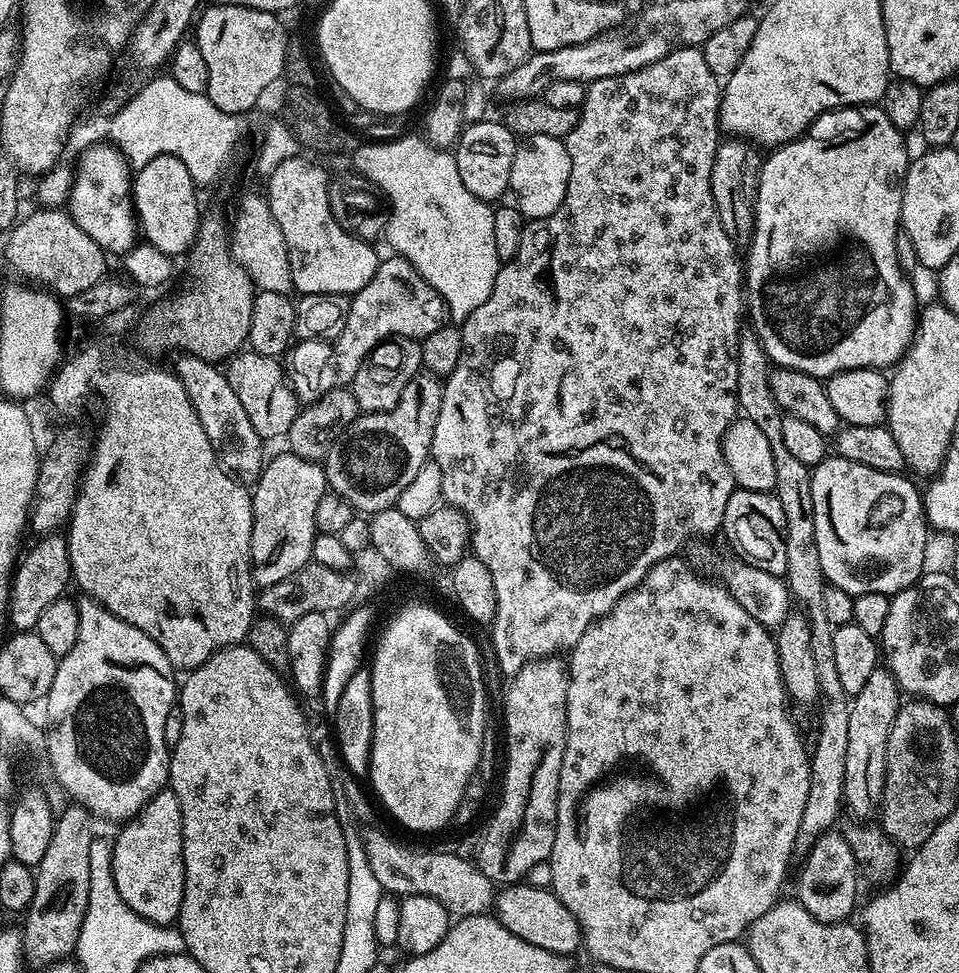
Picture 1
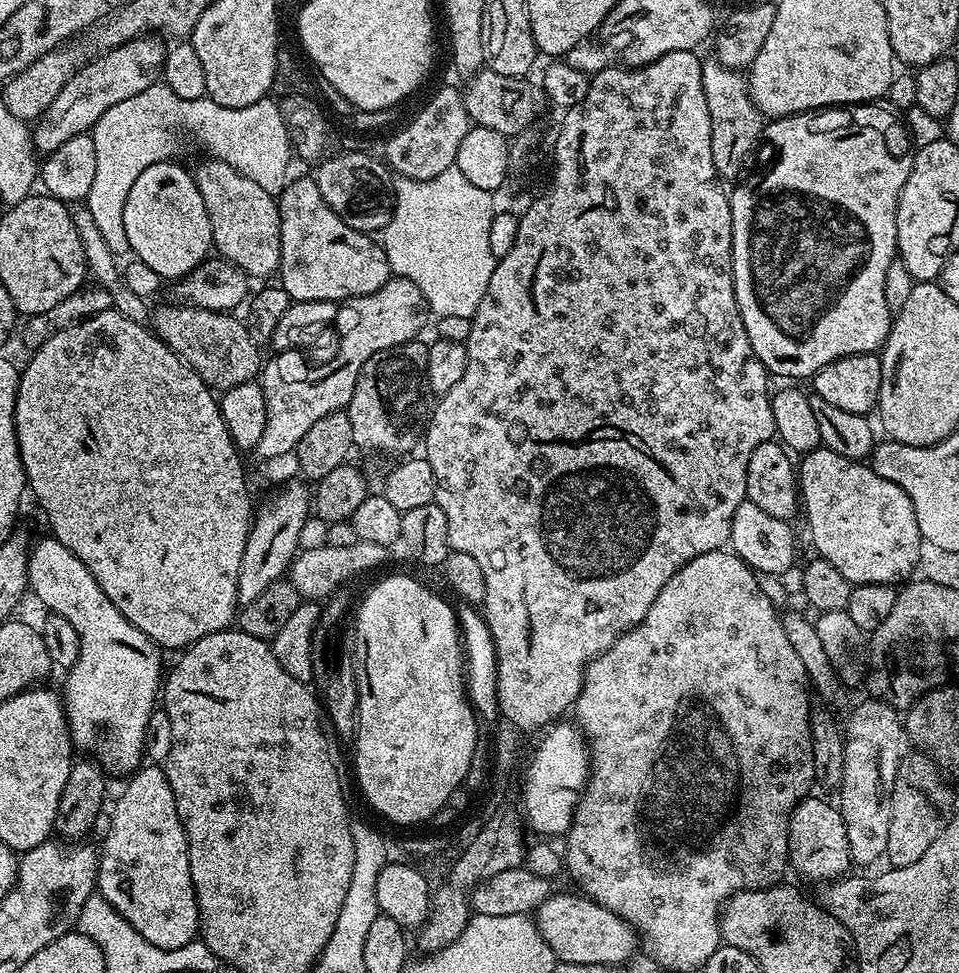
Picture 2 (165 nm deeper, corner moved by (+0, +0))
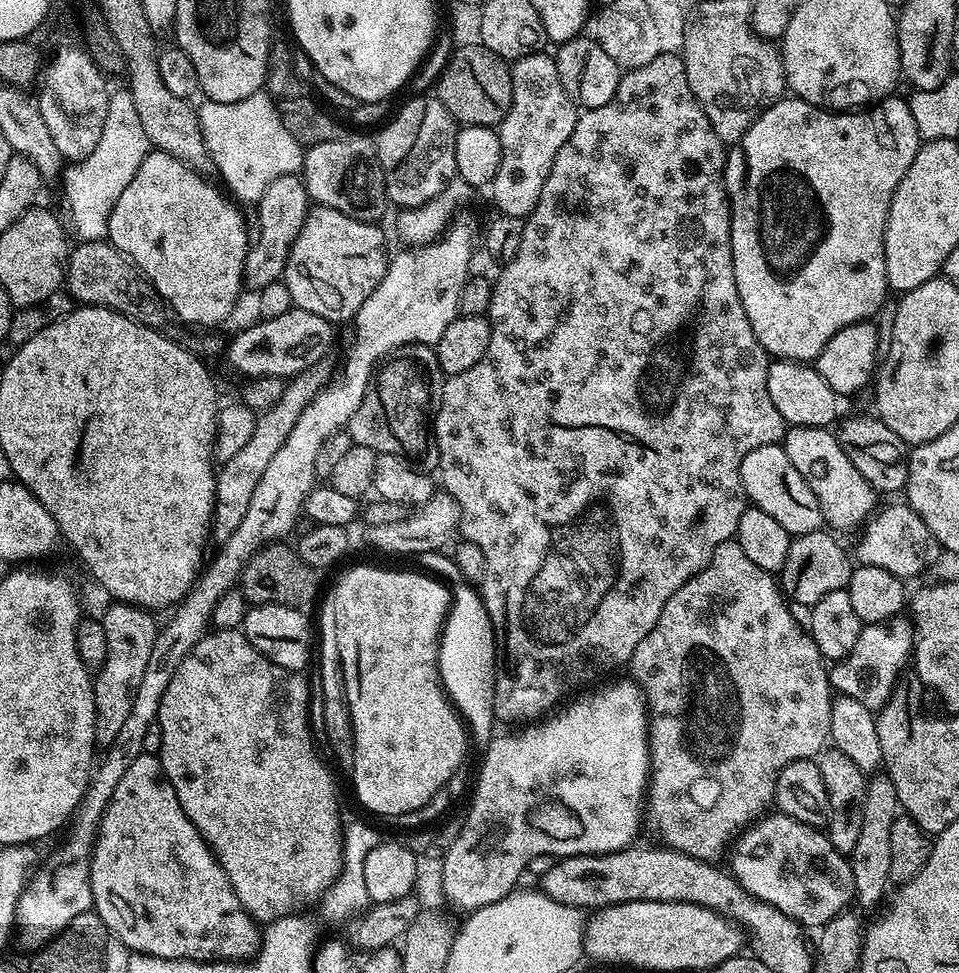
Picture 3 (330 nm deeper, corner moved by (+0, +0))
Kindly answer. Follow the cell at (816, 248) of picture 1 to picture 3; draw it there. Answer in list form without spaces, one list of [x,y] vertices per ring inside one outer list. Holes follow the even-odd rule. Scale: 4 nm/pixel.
[[[893,94],[887,100],[863,110],[829,110],[799,98],[782,98],[762,112],[743,138],[727,153],[724,190],[728,194],[728,206],[732,209],[730,242],[734,258],[734,282],[738,286],[738,298],[742,298],[742,310],[746,310],[746,318],[750,318],[750,326],[769,357],[797,362],[815,361],[816,355],[824,349],[826,342],[830,342],[830,338],[834,338],[834,334],[838,334],[838,330],[846,330],[846,326],[854,326],[863,320],[871,321],[889,299],[884,235],[890,202],[894,198],[894,190],[898,190],[898,182],[902,182],[906,170],[910,170],[910,162],[914,162],[914,154],[918,154],[922,143],[909,101],[904,98],[899,100],[898,97]]]

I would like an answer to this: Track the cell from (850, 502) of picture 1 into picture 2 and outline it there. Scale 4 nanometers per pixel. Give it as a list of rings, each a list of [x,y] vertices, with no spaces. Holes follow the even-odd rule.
[[[823,446],[807,453],[801,460],[804,461],[798,464],[798,492],[802,497],[803,511],[804,508],[808,511],[808,528],[812,531],[813,546],[820,551],[817,552],[819,559],[830,562],[830,566],[837,568],[838,574],[851,584],[896,584],[911,577],[917,571],[922,537],[918,530],[918,514],[914,514],[906,490],[882,478],[867,463],[848,460]]]

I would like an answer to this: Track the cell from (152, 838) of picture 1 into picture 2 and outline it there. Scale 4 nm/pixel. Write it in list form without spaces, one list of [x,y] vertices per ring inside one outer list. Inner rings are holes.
[[[141,766],[127,777],[124,789],[120,792],[120,797],[116,800],[116,805],[112,808],[112,821],[108,824],[108,833],[104,836],[104,849],[101,847],[98,852],[98,892],[104,897],[106,902],[114,908],[146,942],[154,942],[154,946],[159,948],[181,948],[187,944],[193,943],[197,939],[200,930],[200,907],[196,901],[196,891],[194,882],[190,878],[190,858],[188,857],[188,843],[182,822],[178,818],[178,806],[174,802],[174,790],[170,790],[170,782],[165,774],[163,767],[160,766]]]

